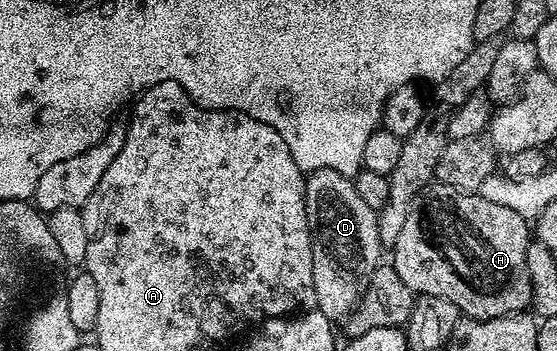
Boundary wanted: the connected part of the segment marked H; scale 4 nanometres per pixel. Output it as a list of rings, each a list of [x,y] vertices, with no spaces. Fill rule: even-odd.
[[[434,181],[418,194],[411,210],[406,213],[400,237],[392,249],[392,265],[400,281],[414,291],[415,296],[442,295],[452,301],[466,319],[495,319],[517,315],[531,306],[530,279],[526,276],[526,258],[532,242],[532,227],[507,206],[496,205],[478,193],[457,191]]]

